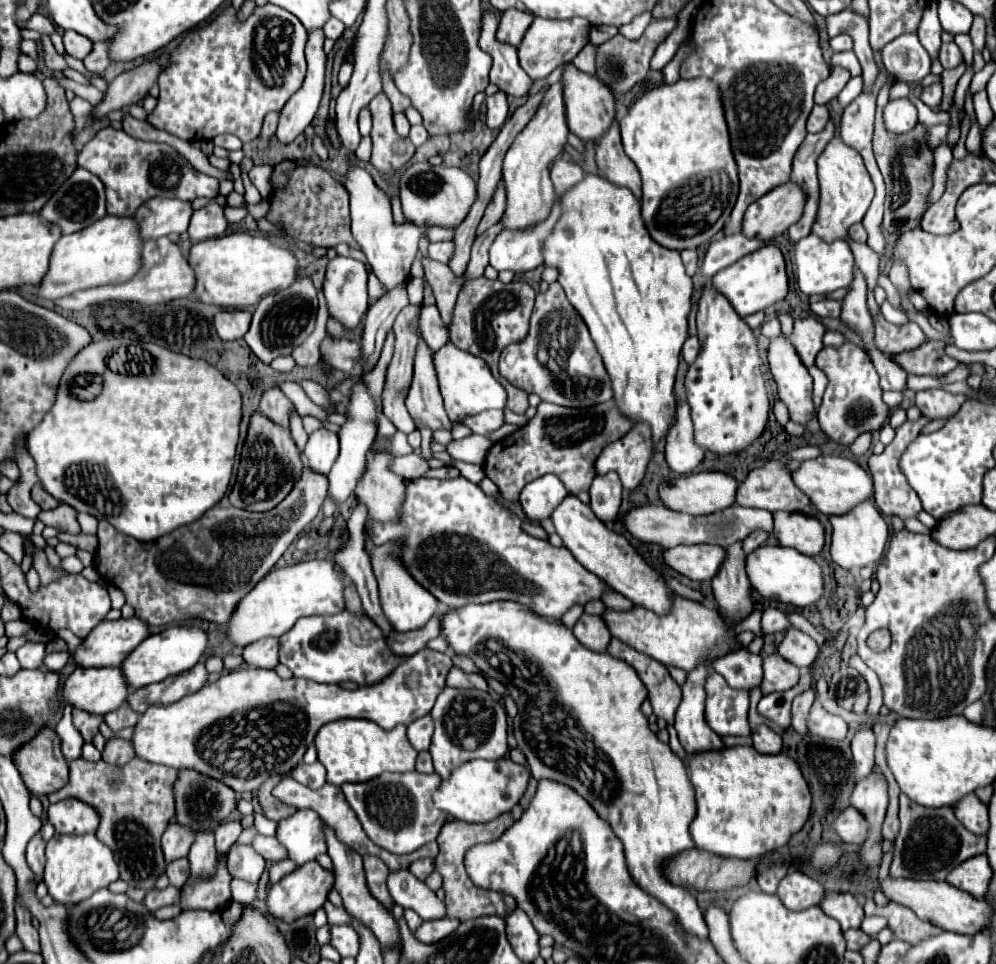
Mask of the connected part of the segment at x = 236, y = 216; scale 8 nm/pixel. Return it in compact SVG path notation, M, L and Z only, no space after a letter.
M226 206L224 209L224 215L229 224L241 221L247 214L248 211L246 210L245 207Z

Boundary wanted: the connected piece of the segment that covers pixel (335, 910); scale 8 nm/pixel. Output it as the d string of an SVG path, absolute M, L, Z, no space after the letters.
M330 901L324 903L324 909L326 909L330 925L348 925L352 921L350 915L348 915L348 911L344 907L334 907Z

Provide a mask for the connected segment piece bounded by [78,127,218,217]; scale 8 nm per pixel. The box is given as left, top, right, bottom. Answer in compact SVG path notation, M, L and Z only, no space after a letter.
M112 127L100 129L80 151L78 165L100 177L106 187L106 211L118 217L130 217L152 197L174 197L194 201L196 197L216 199L218 179L196 171L178 151L166 143L150 143L132 139L124 131Z

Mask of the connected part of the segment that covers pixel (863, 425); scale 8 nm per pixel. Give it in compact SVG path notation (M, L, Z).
M844 343L842 347L824 347L816 365L828 375L828 387L824 391L822 405L816 413L820 429L840 445L852 445L862 433L874 433L888 423L890 407L882 401L882 389L878 385L878 373L868 357L868 353L856 343Z

